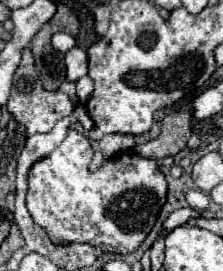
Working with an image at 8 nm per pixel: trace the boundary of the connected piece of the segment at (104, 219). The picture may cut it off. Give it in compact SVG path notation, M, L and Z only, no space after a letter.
M70 130L66 140L48 156L38 160L28 172L28 194L26 194L26 208L32 220L46 228L48 236L54 244L68 244L68 242L86 242L90 246L102 248L104 252L114 254L130 254L134 252L142 240L152 230L162 204L166 202L166 178L158 168L156 160L138 158L132 152L124 152L118 158L106 160L102 168L96 172L88 170L88 140L80 138L74 140L74 132Z

